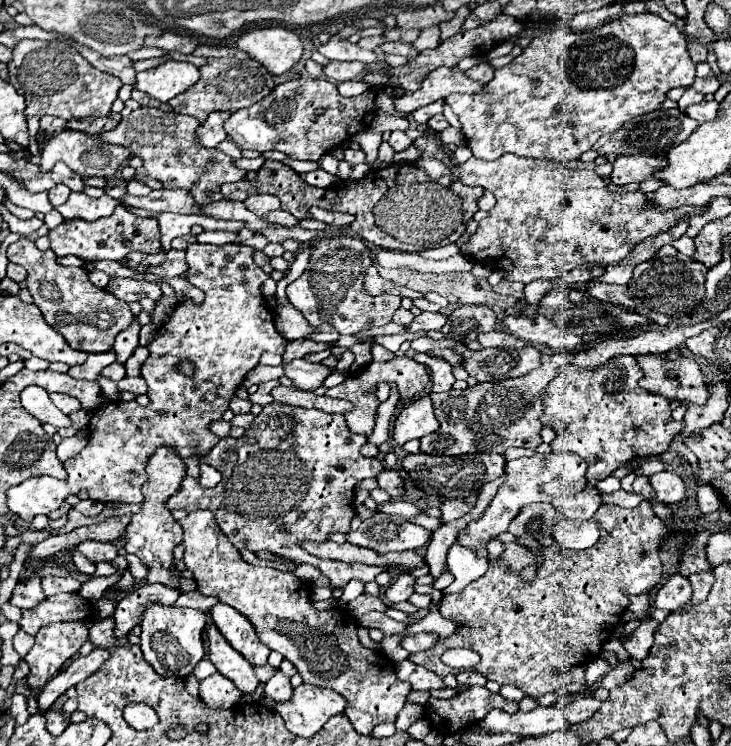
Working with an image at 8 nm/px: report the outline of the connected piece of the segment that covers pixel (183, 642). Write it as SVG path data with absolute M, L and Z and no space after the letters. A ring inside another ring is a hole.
M147 604L147 612L143 614L143 622L141 622L141 650L145 660L161 676L179 676L179 678L189 676L195 664L205 656L201 636L207 620L209 614L201 610Z

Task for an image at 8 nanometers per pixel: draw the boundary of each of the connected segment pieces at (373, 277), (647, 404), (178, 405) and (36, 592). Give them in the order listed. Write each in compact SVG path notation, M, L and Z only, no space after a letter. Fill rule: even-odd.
M371 264L369 268L367 268L367 276L365 276L365 280L363 280L365 284L365 292L367 294L371 294L371 296L379 296L379 294L399 294L399 296L409 296L409 298L417 298L417 296L423 296L421 292L413 292L413 290L409 290L409 288L405 288L405 286L399 286L399 284L395 284L395 282L385 282L379 274L377 274L377 266L375 264Z
M613 356L595 368L565 364L543 390L541 424L555 430L553 452L575 452L587 462L587 478L605 478L631 458L667 452L683 422L671 418L669 400L637 386L643 376L635 356Z
M193 242L187 248L185 260L189 264L189 270L185 272L185 278L189 282L197 282L197 286L205 292L205 300L201 304L195 304L193 300L182 301L175 306L171 318L159 328L155 340L147 346L149 348L149 358L141 366L141 376L147 380L147 396L151 398L149 406L139 406L135 402L109 402L103 404L95 410L91 422L89 422L89 440L87 446L71 456L64 462L67 470L67 480L55 480L49 476L39 476L39 478L27 478L25 482L11 486L7 490L7 506L11 512L15 512L19 518L31 522L37 514L51 514L57 510L63 500L71 494L77 494L79 490L87 490L89 498L95 502L143 502L141 486L147 482L147 460L151 454L155 454L155 448L159 446L169 446L171 450L177 452L181 458L197 456L203 460L207 452L219 442L219 436L215 436L209 430L209 424L215 418L221 418L223 412L229 408L229 400L235 396L237 386L245 380L245 374L253 370L259 364L259 356L263 352L275 352L283 354L287 340L277 332L273 324L273 314L265 308L263 304L263 294L261 294L261 284L269 278L253 260L255 250L251 246L243 244L223 244L223 246L213 246L213 244L199 244ZM179 360L191 360L197 368L197 374L193 378L183 378L179 372L175 372L175 366Z
M37 576L25 580L25 582L19 582L13 590L13 596L11 596L11 604L13 606L19 606L19 608L35 608L35 604L41 604L45 600L45 592L41 588L41 580Z

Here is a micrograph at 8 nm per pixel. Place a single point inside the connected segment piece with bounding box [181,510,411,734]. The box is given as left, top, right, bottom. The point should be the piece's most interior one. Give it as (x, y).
(323, 645)

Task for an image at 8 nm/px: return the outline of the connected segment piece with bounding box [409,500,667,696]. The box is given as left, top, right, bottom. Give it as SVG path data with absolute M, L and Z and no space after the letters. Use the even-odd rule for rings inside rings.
M643 500L635 508L603 504L603 508L595 512L595 520L599 522L601 532L595 546L591 546L589 550L565 550L559 546L543 548L545 562L537 566L535 580L527 584L521 582L521 570L535 562L533 550L517 544L507 544L499 560L489 560L489 570L485 572L485 576L471 582L459 594L443 596L441 614L457 624L455 634L451 638L439 638L433 648L411 654L409 660L443 678L449 672L455 674L455 670L441 662L441 654L449 648L469 648L481 656L481 662L473 670L487 676L487 680L495 680L501 686L517 686L527 696L543 696L547 692L555 692L559 688L559 676L563 672L567 672L575 664L587 664L601 654L601 646L613 638L621 616L629 606L629 596L647 592L661 578L661 560L657 550L661 540L667 536L667 528L653 514L649 500ZM503 562L509 566L511 572L505 572Z

